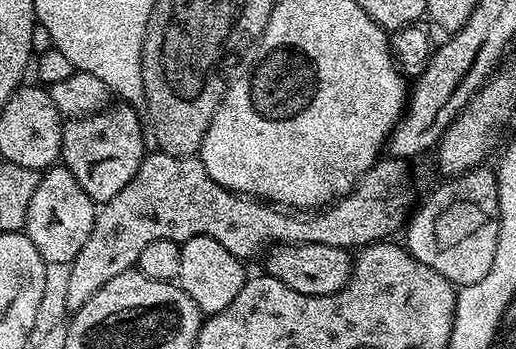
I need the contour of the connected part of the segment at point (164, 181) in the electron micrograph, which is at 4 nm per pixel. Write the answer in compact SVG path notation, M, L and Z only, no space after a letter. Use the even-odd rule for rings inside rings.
M154 153L144 157L137 172L133 172L133 180L129 180L113 200L98 207L89 240L85 240L81 252L77 252L69 264L71 271L63 290L68 311L79 310L81 304L109 284L113 276L121 276L121 272L132 269L139 261L141 248L146 248L152 240L173 240L182 244L193 236L213 236L217 244L244 260L250 260L259 249L289 242L333 244L333 248L351 252L371 242L390 239L398 230L400 233L413 210L408 163L402 158L380 157L359 177L348 194L311 213L288 212L274 204L227 190L207 175L198 157Z

